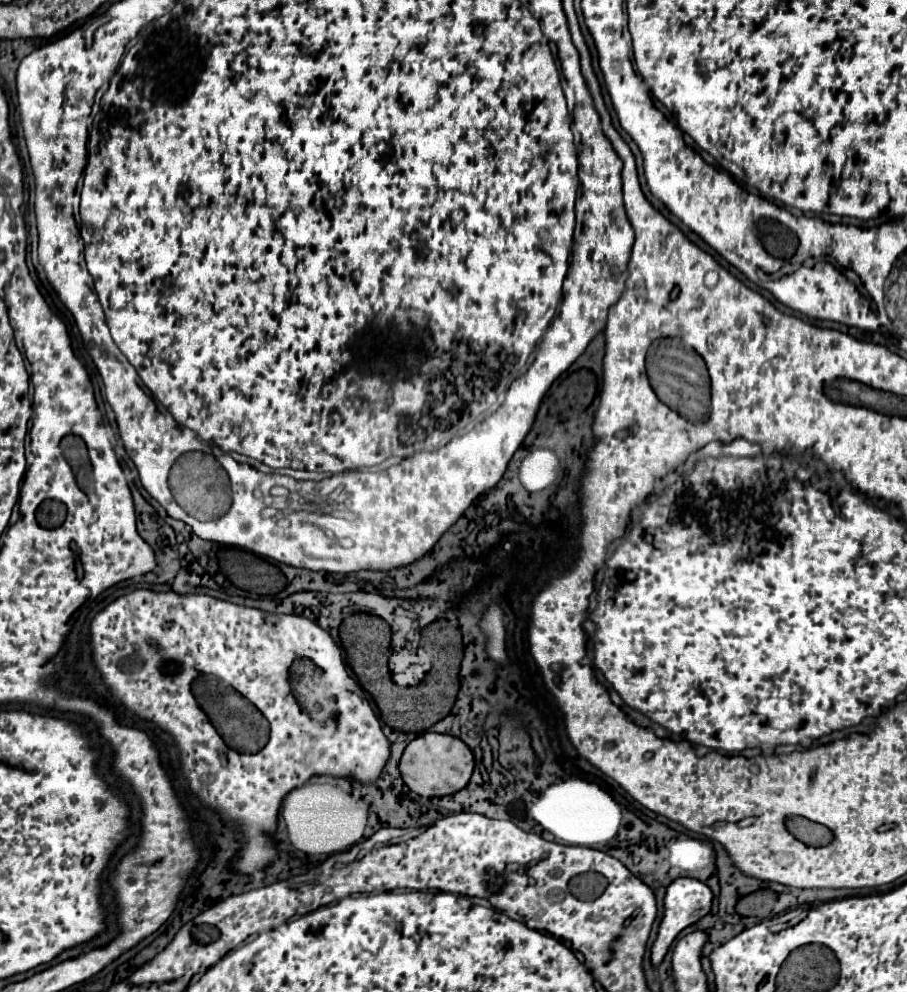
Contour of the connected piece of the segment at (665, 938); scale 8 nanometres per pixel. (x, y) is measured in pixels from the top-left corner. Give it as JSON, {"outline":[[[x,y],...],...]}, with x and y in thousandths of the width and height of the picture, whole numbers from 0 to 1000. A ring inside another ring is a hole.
{"outline":[[[751,884],[751,886],[744,886],[744,888],[735,894],[735,900],[733,900],[733,906],[731,906],[731,926],[729,926],[724,945],[722,945],[720,953],[718,953],[718,973],[720,973],[720,975],[724,975],[724,973],[731,969],[738,953],[742,951],[742,947],[744,947],[755,934],[768,930],[773,924],[777,924],[777,922],[782,920],[784,908],[786,908],[784,896],[782,896],[777,890],[768,888],[768,886]]]}

